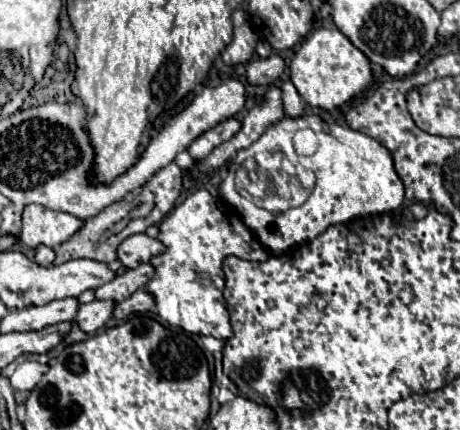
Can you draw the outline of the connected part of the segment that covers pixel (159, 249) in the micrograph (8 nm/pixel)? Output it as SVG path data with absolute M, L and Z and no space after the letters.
M138 233L138 235L130 235L120 243L118 259L122 265L132 269L142 263L148 263L152 257L164 253L164 249L166 247L158 239L152 239L146 233Z

